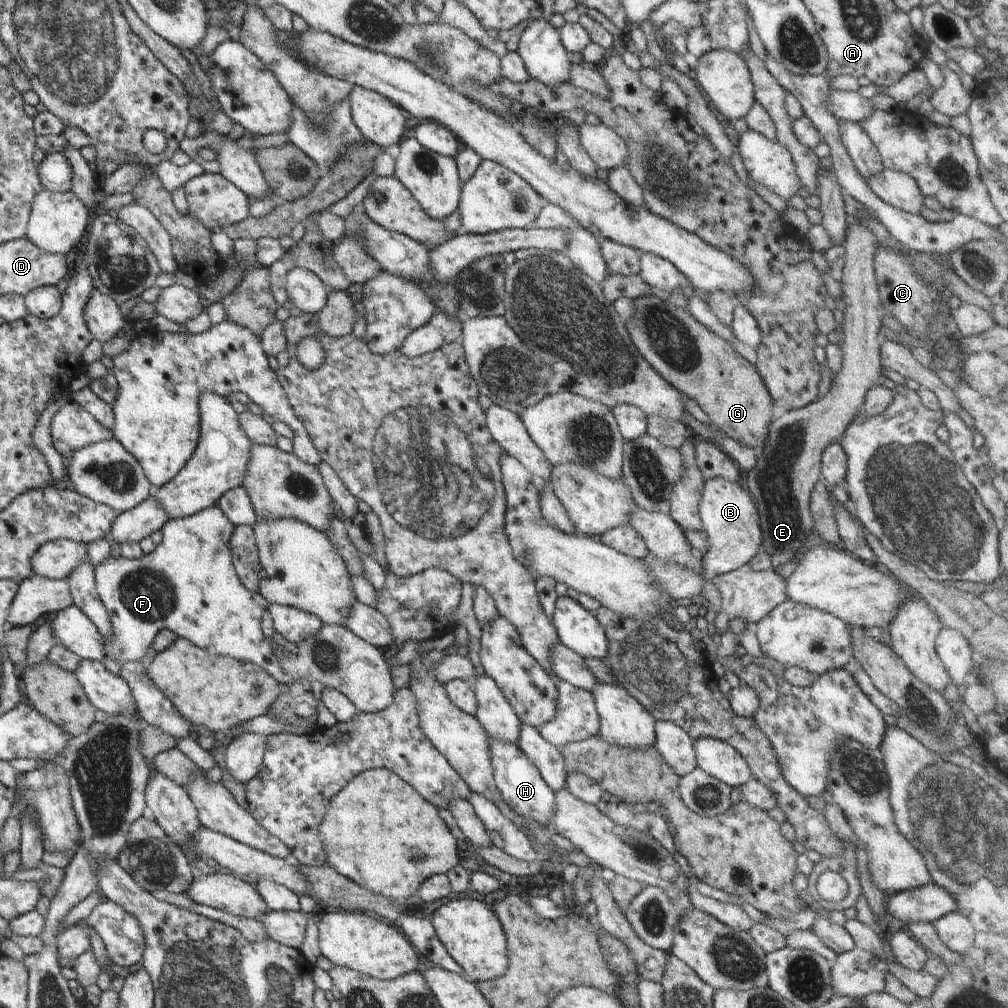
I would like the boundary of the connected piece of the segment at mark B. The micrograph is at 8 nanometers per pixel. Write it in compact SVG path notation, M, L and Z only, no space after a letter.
M722 477L705 481L698 509L709 545L702 555L702 576L711 581L716 576L748 565L762 550L759 514L752 498L738 485Z

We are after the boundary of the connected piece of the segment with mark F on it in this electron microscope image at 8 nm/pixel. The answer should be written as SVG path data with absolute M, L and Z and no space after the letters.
M216 504L187 517L170 519L161 528L162 542L151 553L142 555L142 558L110 556L93 566L97 591L113 626L111 639L103 638L106 657L116 660L120 665L128 661L140 661L148 648L153 646L158 632L168 629L210 654L258 665L282 686L289 686L295 681L283 671L260 625L262 614L270 603L259 592L252 594L246 590L233 567L229 540L234 527Z

